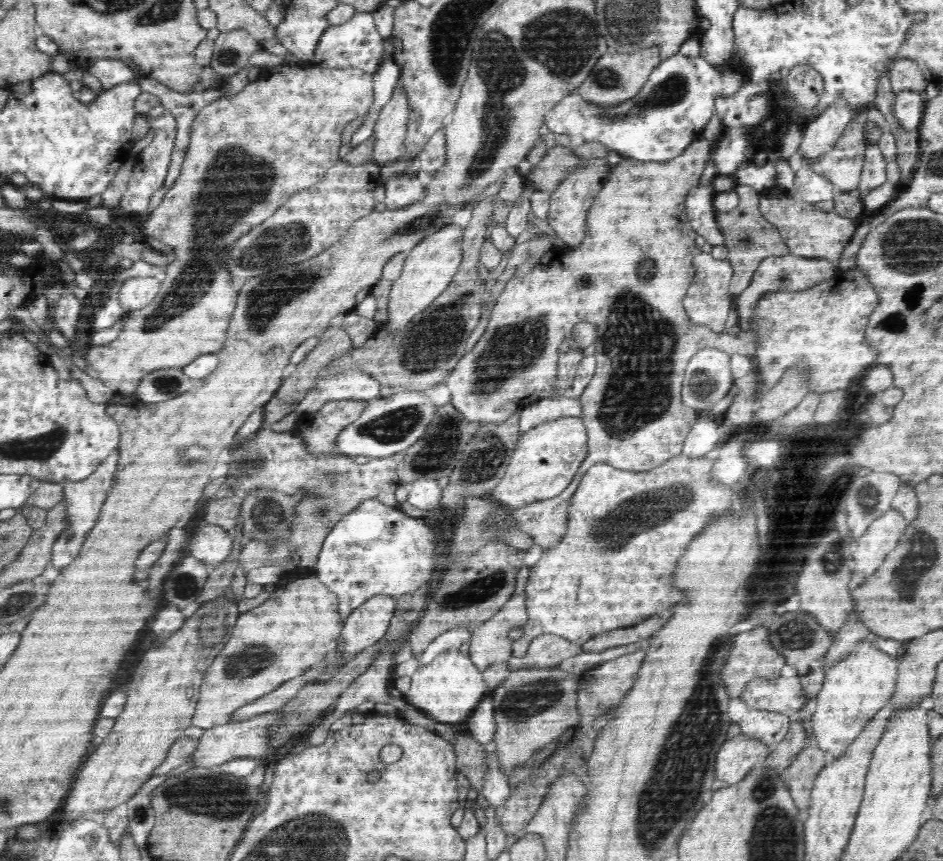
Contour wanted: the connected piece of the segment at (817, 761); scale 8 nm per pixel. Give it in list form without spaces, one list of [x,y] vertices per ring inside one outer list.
[[[804,747],[792,759],[790,766],[780,771],[780,778],[788,785],[798,809],[808,812],[814,779],[829,759],[828,753],[818,747]]]

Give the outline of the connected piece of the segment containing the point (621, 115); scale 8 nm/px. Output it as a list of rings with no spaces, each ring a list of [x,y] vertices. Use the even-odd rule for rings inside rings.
[[[674,54],[652,70],[649,79],[634,98],[614,108],[600,108],[597,104],[584,100],[577,91],[574,91],[564,96],[547,112],[544,123],[552,132],[561,135],[580,134],[586,141],[601,142],[609,150],[620,152],[620,156],[636,158],[642,162],[663,163],[680,156],[689,144],[703,138],[704,126],[715,115],[716,98],[732,96],[740,91],[742,78],[740,73],[720,73],[716,67],[700,57],[691,58]]]

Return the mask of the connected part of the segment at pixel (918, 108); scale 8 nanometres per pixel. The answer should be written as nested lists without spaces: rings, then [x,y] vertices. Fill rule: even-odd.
[[[902,90],[896,93],[892,111],[901,127],[912,132],[912,130],[918,130],[925,106],[926,102],[920,97],[920,92]]]

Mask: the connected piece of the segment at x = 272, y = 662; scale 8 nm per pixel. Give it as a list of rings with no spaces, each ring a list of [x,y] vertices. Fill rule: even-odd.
[[[316,574],[286,582],[282,588],[276,590],[276,596],[268,598],[262,606],[238,618],[228,644],[214,658],[213,664],[202,680],[191,725],[210,729],[226,724],[231,721],[231,714],[241,706],[275,691],[286,680],[292,680],[308,672],[316,662],[320,662],[330,650],[336,648],[342,624],[344,622],[338,614],[338,597],[323,582],[320,582]]]

